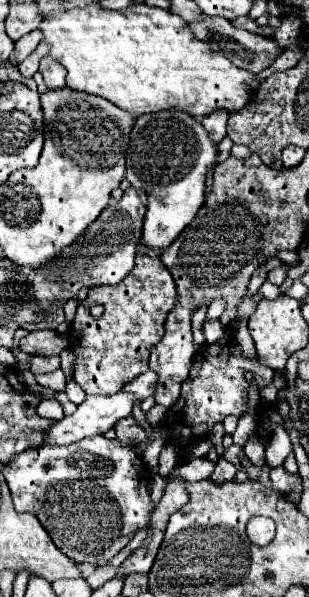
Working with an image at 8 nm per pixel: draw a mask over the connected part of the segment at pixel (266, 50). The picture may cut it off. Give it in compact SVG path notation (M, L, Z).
M203 16L201 20L191 22L189 28L195 34L195 38L205 40L211 46L211 50L225 54L225 58L231 60L237 68L249 70L253 74L257 74L263 68L267 68L277 58L277 54L281 52L281 48L271 38L265 38L265 36L259 36L259 34L251 34L247 30L237 30L237 28L231 26L229 20L219 18L219 16L207 16L207 18Z

